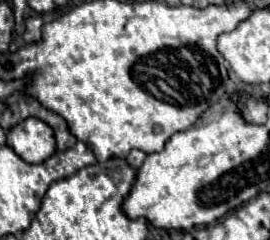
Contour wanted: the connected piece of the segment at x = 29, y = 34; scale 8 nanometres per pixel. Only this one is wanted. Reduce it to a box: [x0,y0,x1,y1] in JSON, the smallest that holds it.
[23,16,43,42]

